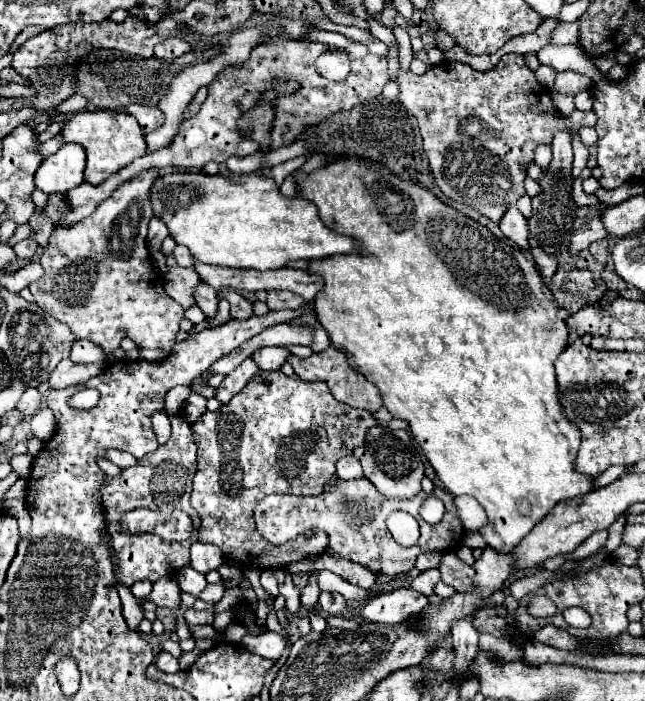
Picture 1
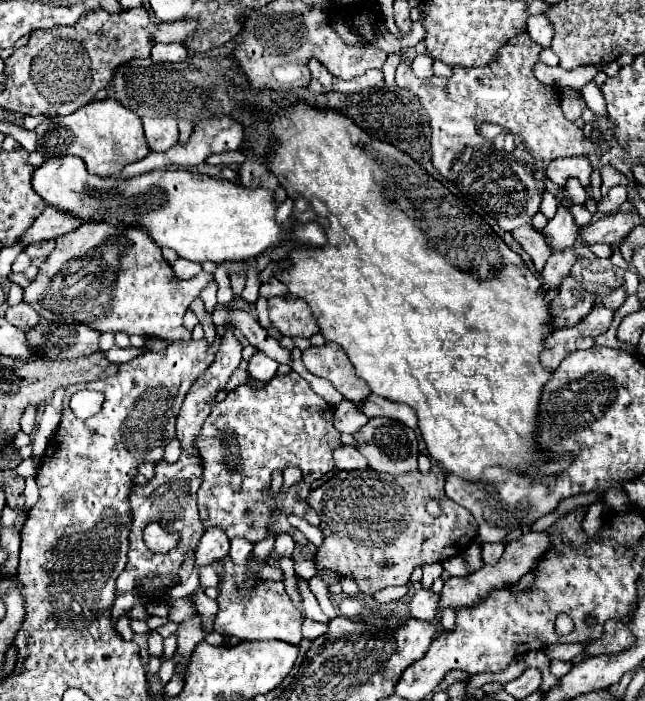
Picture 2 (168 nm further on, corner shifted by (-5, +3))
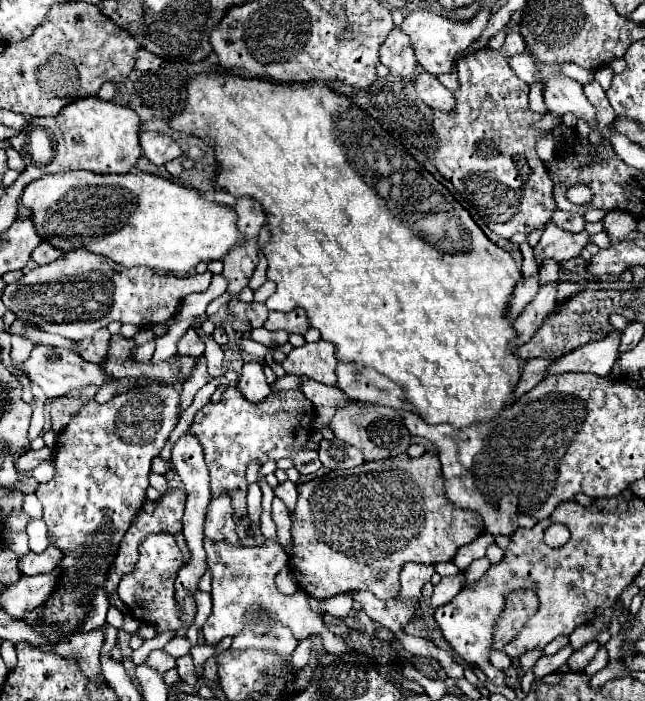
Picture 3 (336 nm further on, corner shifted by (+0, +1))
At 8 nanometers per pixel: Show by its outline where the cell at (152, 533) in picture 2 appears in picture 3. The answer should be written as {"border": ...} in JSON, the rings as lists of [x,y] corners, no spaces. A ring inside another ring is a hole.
{"border":[[[151,533],[145,537],[145,541],[139,545],[139,561],[133,573],[125,575],[117,589],[119,599],[125,605],[129,605],[133,617],[137,617],[143,623],[157,625],[159,631],[175,631],[175,633],[181,631],[181,621],[177,617],[177,605],[175,605],[175,589],[173,589],[181,561],[183,555],[175,543],[175,535]]]}

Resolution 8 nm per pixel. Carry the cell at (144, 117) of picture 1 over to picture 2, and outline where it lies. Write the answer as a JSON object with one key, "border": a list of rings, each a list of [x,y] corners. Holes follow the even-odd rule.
{"border":[[[144,117],[144,137],[150,151],[168,151],[178,141],[178,125],[172,117]]]}

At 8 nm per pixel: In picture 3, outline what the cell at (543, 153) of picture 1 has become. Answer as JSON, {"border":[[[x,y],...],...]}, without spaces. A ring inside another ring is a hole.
{"border":[[[551,132],[547,134],[547,137],[540,139],[537,142],[537,154],[540,159],[545,162],[551,162],[556,156],[556,145],[557,143]]]}

